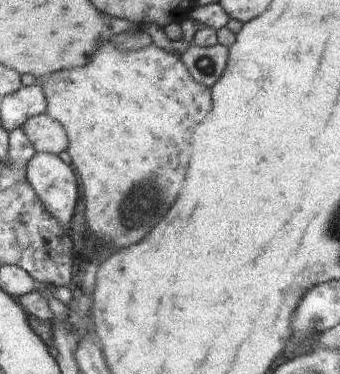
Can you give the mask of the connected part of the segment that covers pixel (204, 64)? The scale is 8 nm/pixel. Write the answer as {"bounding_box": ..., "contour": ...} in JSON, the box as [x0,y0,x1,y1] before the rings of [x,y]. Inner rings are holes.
{"bounding_box":[181,43,229,87],"contour":[[[220,43],[207,48],[193,44],[181,57],[194,81],[212,87],[226,71],[229,48]]]}

